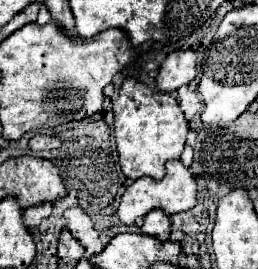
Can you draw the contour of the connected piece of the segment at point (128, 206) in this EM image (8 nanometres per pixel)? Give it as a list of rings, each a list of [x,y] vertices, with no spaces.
[[[170,160],[166,164],[166,176],[162,180],[152,180],[152,178],[138,178],[136,182],[132,182],[124,196],[122,196],[122,202],[118,206],[118,216],[120,216],[120,222],[130,226],[134,224],[138,218],[146,216],[150,210],[154,208],[160,208],[164,210],[168,216],[172,214],[178,214],[178,212],[186,212],[190,208],[196,206],[196,180],[190,172],[190,168],[186,168],[180,160]]]

